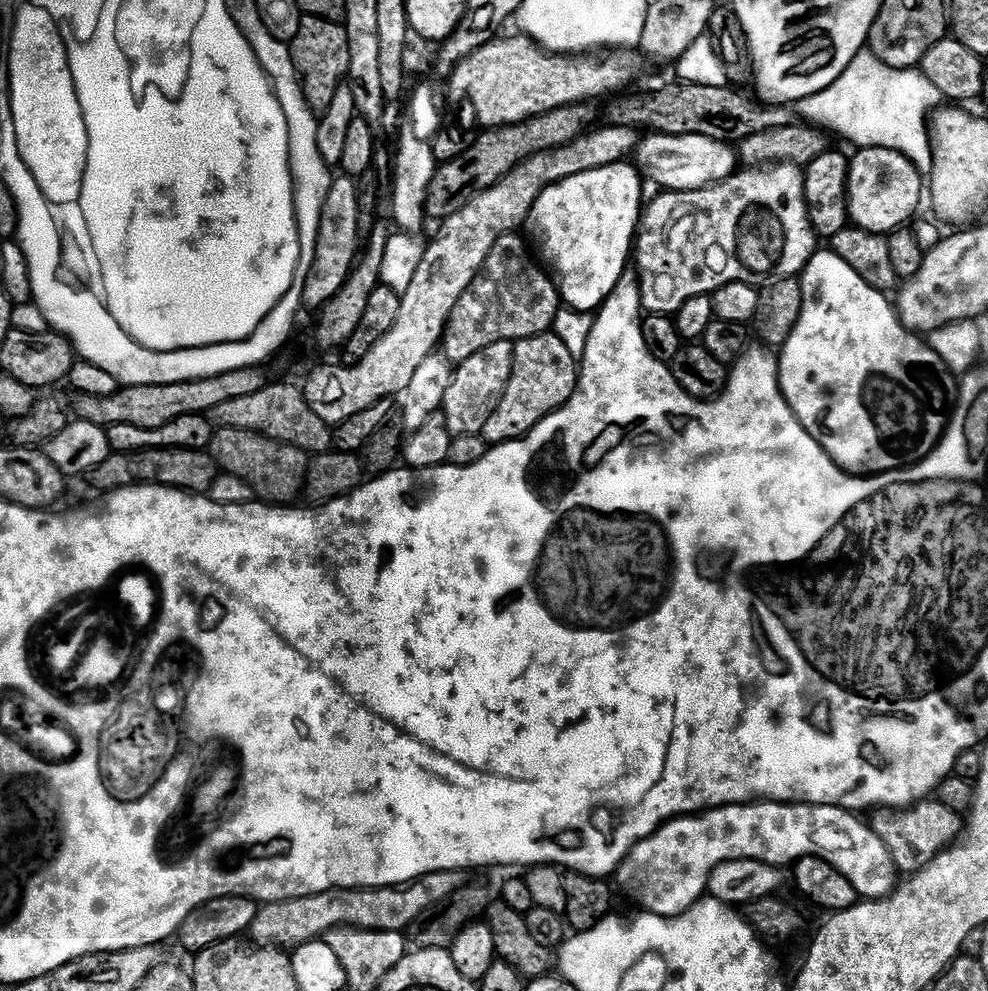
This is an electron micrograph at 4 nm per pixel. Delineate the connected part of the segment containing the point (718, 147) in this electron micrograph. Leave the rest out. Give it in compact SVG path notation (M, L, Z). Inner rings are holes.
M648 134L639 141L638 168L645 177L652 176L661 189L669 192L693 192L727 180L738 168L738 152L731 143L701 136L662 136Z

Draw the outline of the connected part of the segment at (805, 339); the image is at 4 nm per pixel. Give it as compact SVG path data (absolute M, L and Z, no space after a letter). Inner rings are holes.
M831 250L817 251L809 264L804 267L802 275L799 277L804 295L804 306L799 321L796 324L794 334L782 345L779 353L780 362L780 389L784 391L784 397L792 413L800 419L807 432L819 440L825 452L844 469L845 472L853 474L879 474L881 472L894 472L898 468L906 468L910 464L915 464L918 460L934 451L936 445L940 443L948 426L948 421L958 403L958 380L947 362L943 360L932 348L927 339L921 338L912 329L905 326L903 320L898 315L898 308L895 303L888 301L889 297L885 293L879 292L870 282L866 282L843 260L838 253Z

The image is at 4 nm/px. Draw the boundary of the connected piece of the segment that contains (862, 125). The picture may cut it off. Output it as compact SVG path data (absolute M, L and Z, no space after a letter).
M870 50L859 52L833 84L826 86L826 90L808 97L806 101L809 121L834 128L840 135L852 138L860 148L885 148L901 152L922 174L931 173L932 170L930 117L941 107L941 104L942 97L938 86L934 86L934 82L930 82L930 78L926 78L923 72L911 68L886 66Z

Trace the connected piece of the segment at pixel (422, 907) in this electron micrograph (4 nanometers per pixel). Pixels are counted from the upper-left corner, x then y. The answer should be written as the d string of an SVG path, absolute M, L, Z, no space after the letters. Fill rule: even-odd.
M435 872L401 884L395 888L332 888L329 892L306 898L279 900L264 904L250 929L255 943L260 946L299 946L311 940L327 937L335 928L357 928L366 931L394 931L411 929L426 910L450 898L462 886L460 872Z

